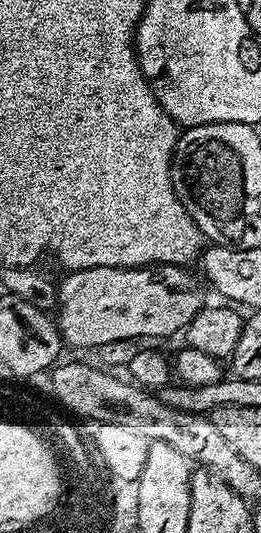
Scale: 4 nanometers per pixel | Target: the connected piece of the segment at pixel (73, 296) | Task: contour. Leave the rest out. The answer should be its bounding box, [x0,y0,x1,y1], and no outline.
[57,265,205,350]

